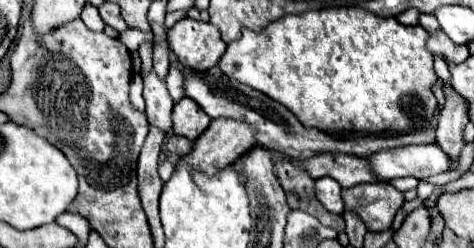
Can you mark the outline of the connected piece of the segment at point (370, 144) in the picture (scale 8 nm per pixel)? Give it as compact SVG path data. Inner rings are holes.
M219 67L203 71L203 73L185 75L183 89L185 89L185 95L191 97L193 101L197 101L209 117L213 117L213 119L231 117L231 119L247 121L249 125L253 125L257 129L255 137L257 137L259 145L265 145L273 151L287 153L289 157L299 159L299 161L305 161L305 159L319 155L319 153L345 153L345 155L355 155L355 157L367 159L381 149L395 149L395 147L405 147L405 145L415 145L415 143L437 143L435 129L425 129L425 131L407 133L407 135L393 135L393 137L353 137L353 139L331 137L329 133L325 133L321 129L305 127L287 107L273 101L271 97L251 89L249 85L227 79Z

